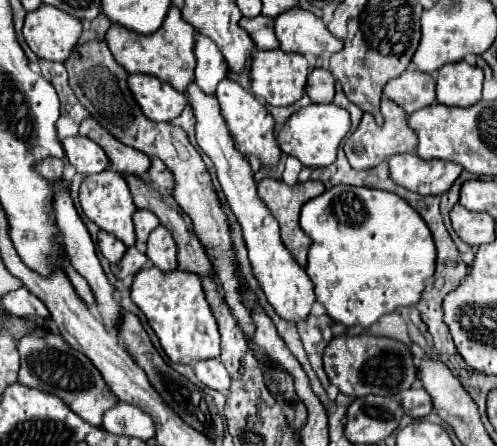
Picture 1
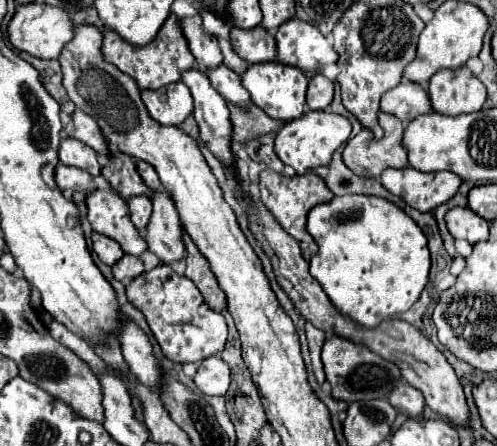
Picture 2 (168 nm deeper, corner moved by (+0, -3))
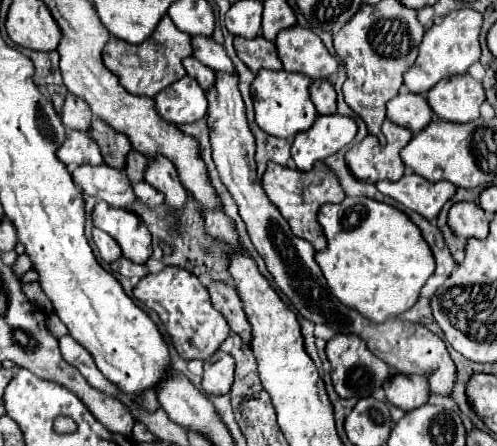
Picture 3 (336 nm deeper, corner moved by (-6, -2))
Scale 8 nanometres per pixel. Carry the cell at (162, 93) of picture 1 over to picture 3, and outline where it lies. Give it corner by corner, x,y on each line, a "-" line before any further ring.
184,76
178,82
164,88
162,92
158,92
154,102
156,112
176,126
192,124
200,120
208,110
204,90
190,76

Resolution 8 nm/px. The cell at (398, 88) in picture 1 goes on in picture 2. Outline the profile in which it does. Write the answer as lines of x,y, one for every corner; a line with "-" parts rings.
402,81
398,87
384,93
380,107
384,113
396,115
404,125
418,115
426,115
432,111
428,93
420,85
410,81

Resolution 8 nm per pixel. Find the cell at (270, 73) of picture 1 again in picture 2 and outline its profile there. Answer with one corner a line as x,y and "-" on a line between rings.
276,61
270,63
256,63
250,65
242,73
242,85
248,89
250,99
272,119
276,121
294,121
300,119
306,111
306,89
308,89
308,77
302,69
288,67

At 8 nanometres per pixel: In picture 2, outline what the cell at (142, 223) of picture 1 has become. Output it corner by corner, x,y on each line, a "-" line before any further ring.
136,195
132,201
128,201
128,207
130,207
132,223
136,225
138,231
144,233
148,221
150,221
150,215
152,215
152,203
150,203
150,199
144,197
144,195

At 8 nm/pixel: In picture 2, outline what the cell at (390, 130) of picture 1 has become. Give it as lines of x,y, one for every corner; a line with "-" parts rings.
380,113
378,115
378,123
382,125
384,129
384,137
380,141
374,139
372,131
370,129
362,129
354,139
350,139
344,147
344,153
342,153
342,159
346,163
346,167
350,171
354,171
356,175
360,177
380,177
380,173
388,167
392,169
404,169
404,165
408,165
408,159
406,159
406,153
404,153
404,147
402,147
402,133
404,133
404,125
400,119
396,119
394,115
388,115
388,113

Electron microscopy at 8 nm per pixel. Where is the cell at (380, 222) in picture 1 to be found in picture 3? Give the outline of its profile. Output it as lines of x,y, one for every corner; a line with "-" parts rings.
358,196
340,204
324,204
318,222
326,234
328,246
316,252
316,262
332,294
348,308
358,310
372,322
384,322
410,310
428,280
434,274
434,256
418,226
394,206

